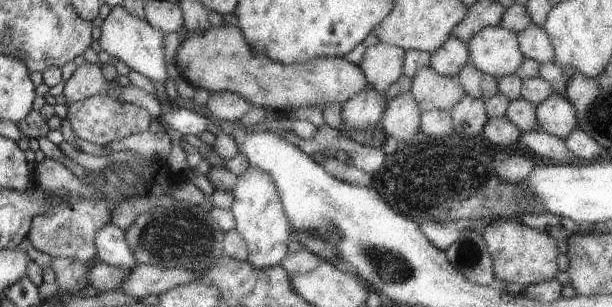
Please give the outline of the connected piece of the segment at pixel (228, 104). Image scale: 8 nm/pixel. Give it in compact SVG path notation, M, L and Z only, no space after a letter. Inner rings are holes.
M228 91L210 93L205 106L210 110L211 116L228 122L242 119L251 108L248 100Z

